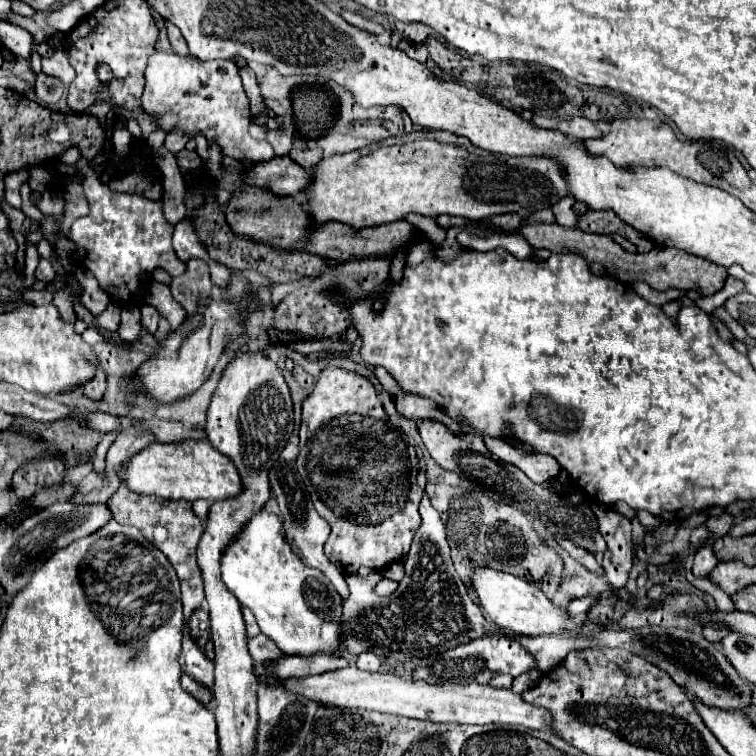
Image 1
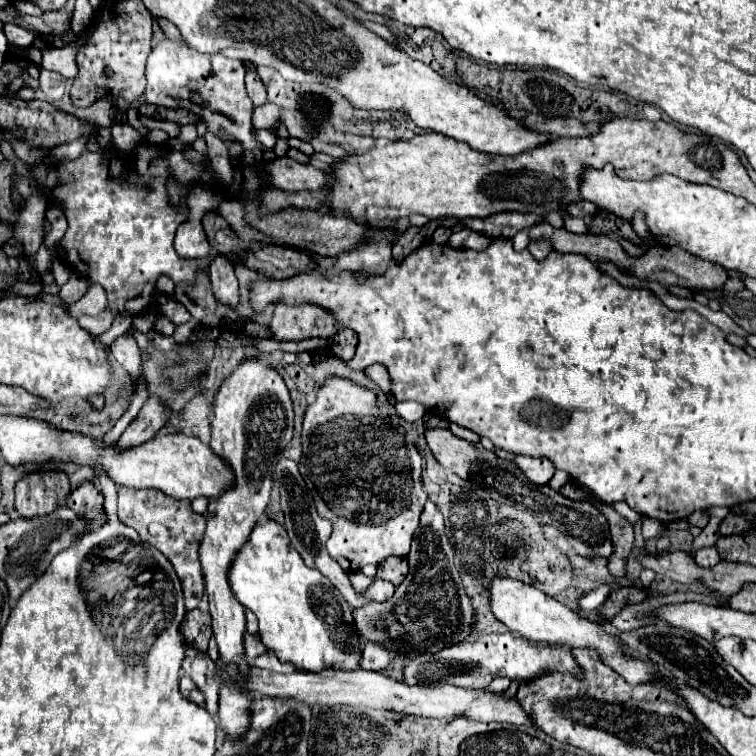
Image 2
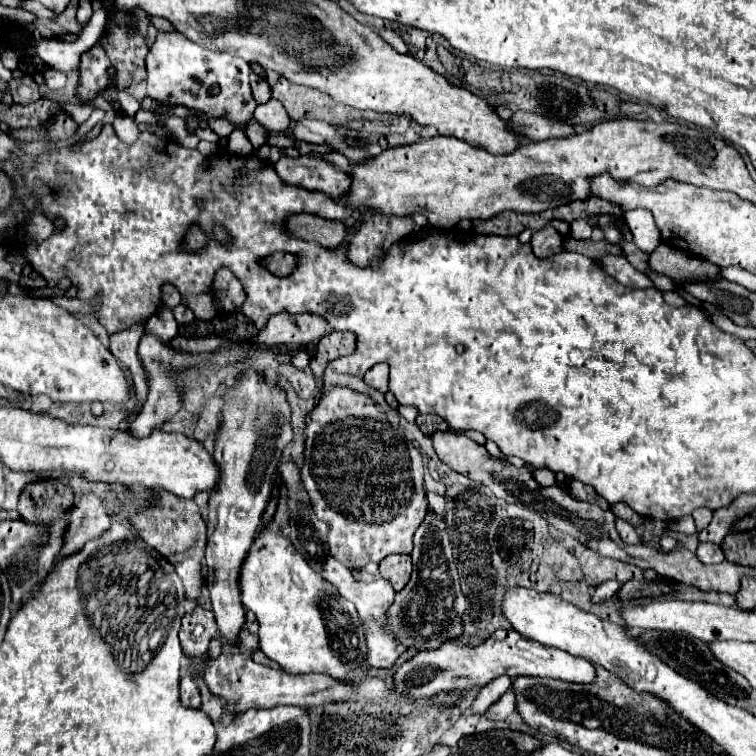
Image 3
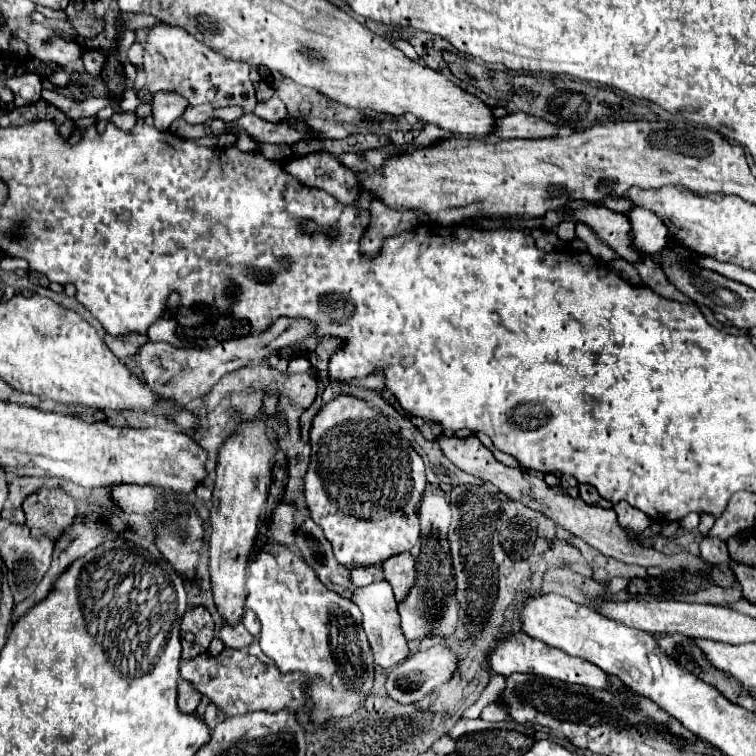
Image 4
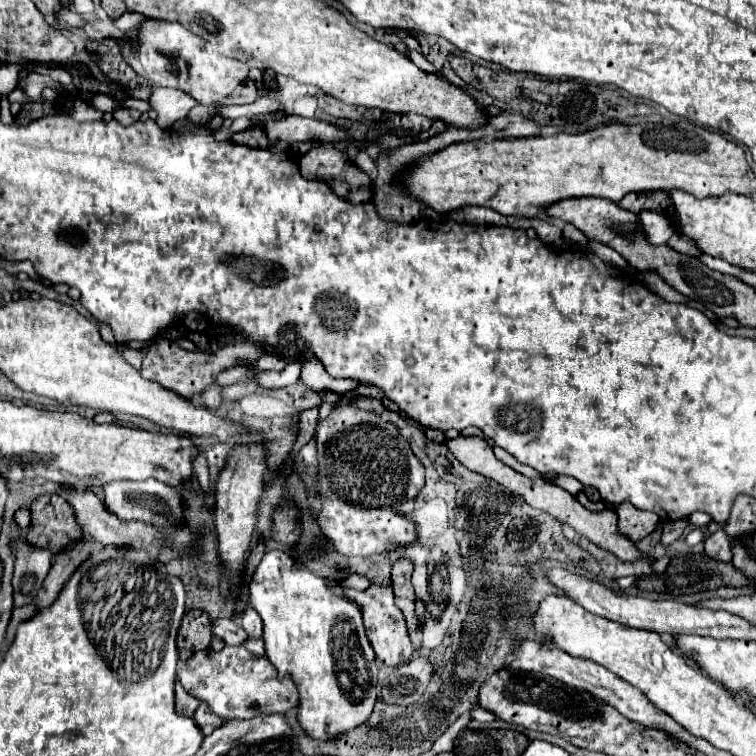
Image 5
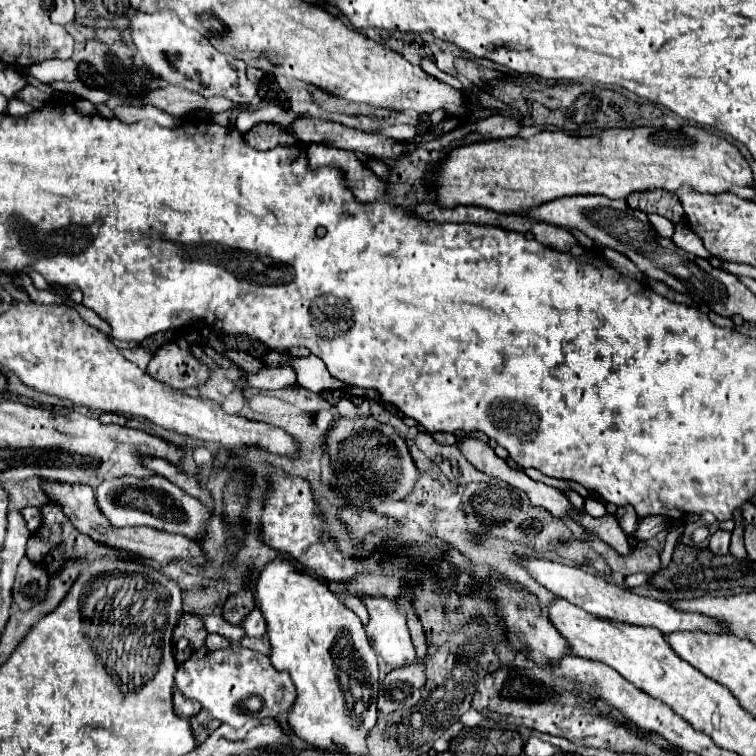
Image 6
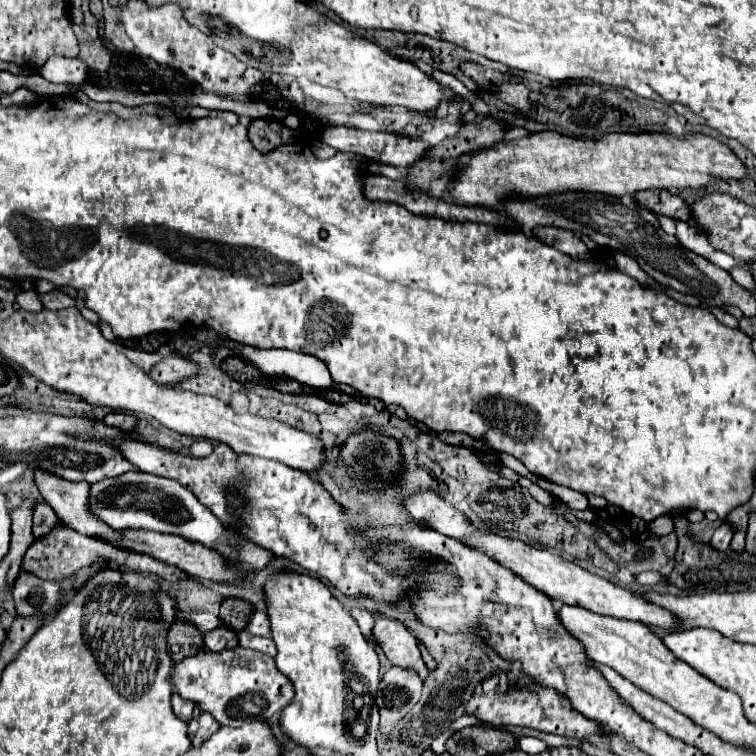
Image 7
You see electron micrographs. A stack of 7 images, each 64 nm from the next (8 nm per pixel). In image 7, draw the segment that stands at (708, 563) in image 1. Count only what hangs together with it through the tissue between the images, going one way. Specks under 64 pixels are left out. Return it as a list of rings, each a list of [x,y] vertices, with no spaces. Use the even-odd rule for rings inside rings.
[[[724,522],[724,524],[722,524],[722,526],[718,526],[718,528],[716,528],[716,532],[712,534],[710,544],[712,544],[712,548],[716,548],[716,550],[720,550],[720,552],[724,552],[724,550],[728,550],[730,540],[732,540],[732,530],[730,530],[730,526]]]

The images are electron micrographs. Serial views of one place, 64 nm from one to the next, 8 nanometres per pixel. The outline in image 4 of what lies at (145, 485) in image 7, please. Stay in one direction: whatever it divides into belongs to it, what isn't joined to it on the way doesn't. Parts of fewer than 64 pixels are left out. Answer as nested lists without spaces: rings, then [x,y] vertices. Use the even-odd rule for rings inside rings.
[[[120,484],[112,488],[112,498],[116,506],[124,512],[136,512],[142,516],[150,516],[156,508],[160,494],[152,486],[134,486],[134,484]]]

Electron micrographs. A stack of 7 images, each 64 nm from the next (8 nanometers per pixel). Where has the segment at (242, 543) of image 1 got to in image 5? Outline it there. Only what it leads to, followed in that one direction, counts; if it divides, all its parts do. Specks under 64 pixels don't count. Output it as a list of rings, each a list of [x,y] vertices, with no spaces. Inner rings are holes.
[[[268,552],[256,566],[250,580],[250,606],[260,614],[264,622],[264,650],[266,658],[280,670],[290,672],[300,692],[300,726],[316,740],[332,740],[344,730],[352,730],[366,722],[376,700],[376,658],[362,626],[360,610],[336,596],[328,586],[320,586],[320,580],[306,570],[304,564],[292,556]]]

